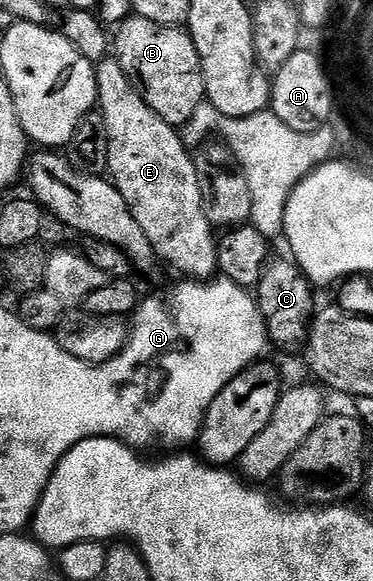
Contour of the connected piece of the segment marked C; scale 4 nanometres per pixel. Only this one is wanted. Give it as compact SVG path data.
M268 259L259 273L257 285L257 303L263 320L267 323L267 335L270 343L279 348L295 348L299 343L306 341L309 329L316 311L315 300L311 297L313 285L294 259L287 260Z

